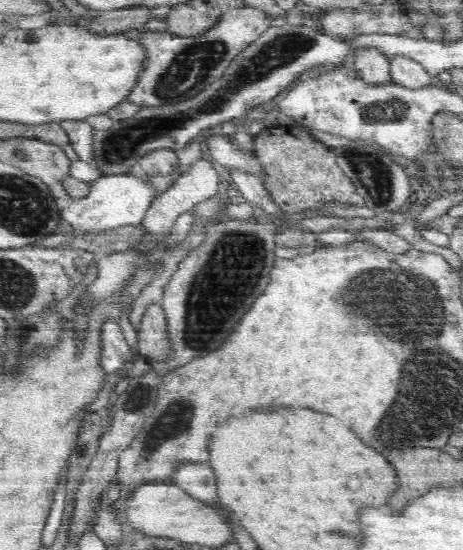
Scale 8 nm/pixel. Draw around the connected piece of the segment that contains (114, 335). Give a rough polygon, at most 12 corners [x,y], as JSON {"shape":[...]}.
{"shape":[[103,324],[101,365],[107,374],[133,358],[121,328]]}

